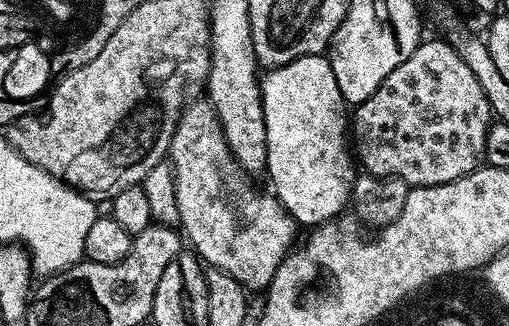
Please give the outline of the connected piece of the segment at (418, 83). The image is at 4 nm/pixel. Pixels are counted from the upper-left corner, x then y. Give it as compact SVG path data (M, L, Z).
M424 39L419 43L417 50L413 50L413 54L409 54L409 58L405 58L405 62L401 62L401 66L397 66L397 70L393 70L393 74L389 74L389 78L385 78L385 82L381 82L381 86L377 86L377 90L373 90L371 96L365 98L365 102L361 102L354 109L353 152L357 157L358 167L366 175L396 176L411 188L428 188L429 186L441 186L445 182L453 182L457 178L468 176L470 172L474 172L476 168L484 163L487 150L487 131L491 129L493 123L489 98L485 98L485 90L481 90L481 82L477 82L473 70L469 70L469 66L465 66L465 58L461 58L461 54L457 54L457 50L453 50L453 46L449 46L446 39L438 39Z

